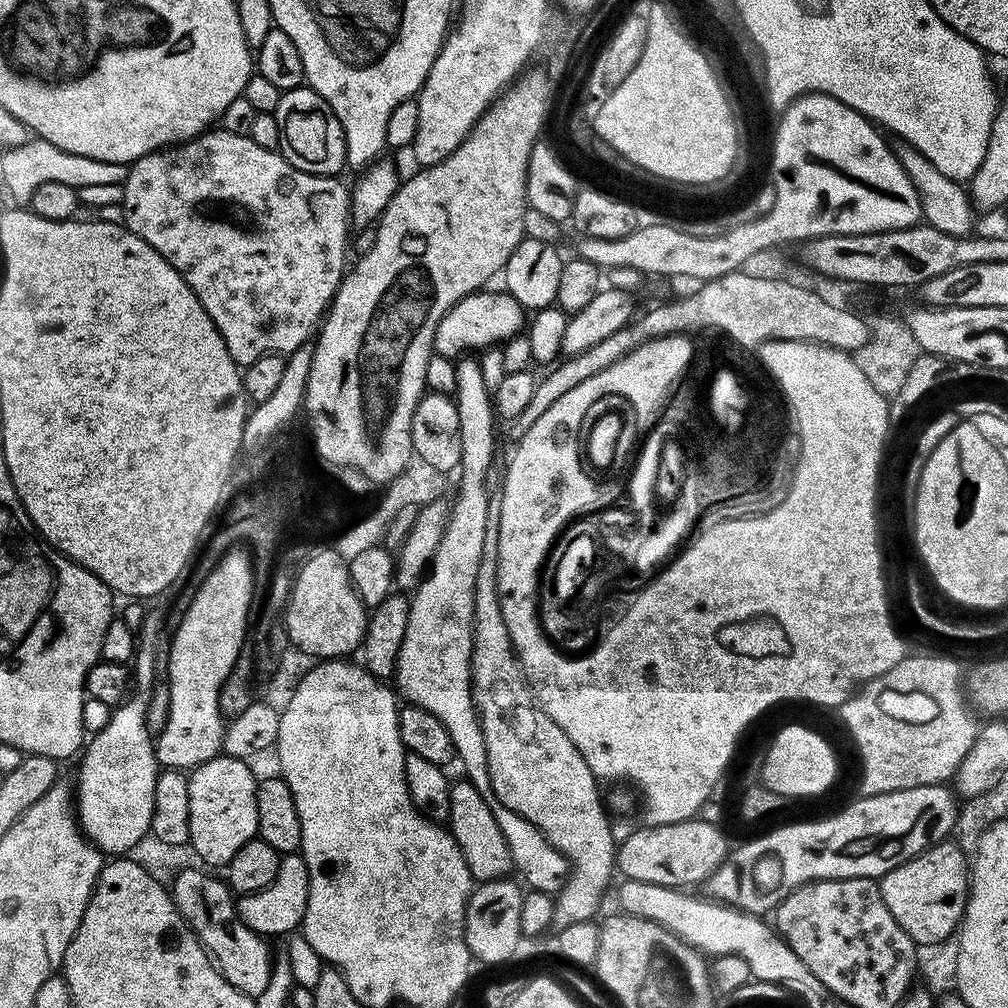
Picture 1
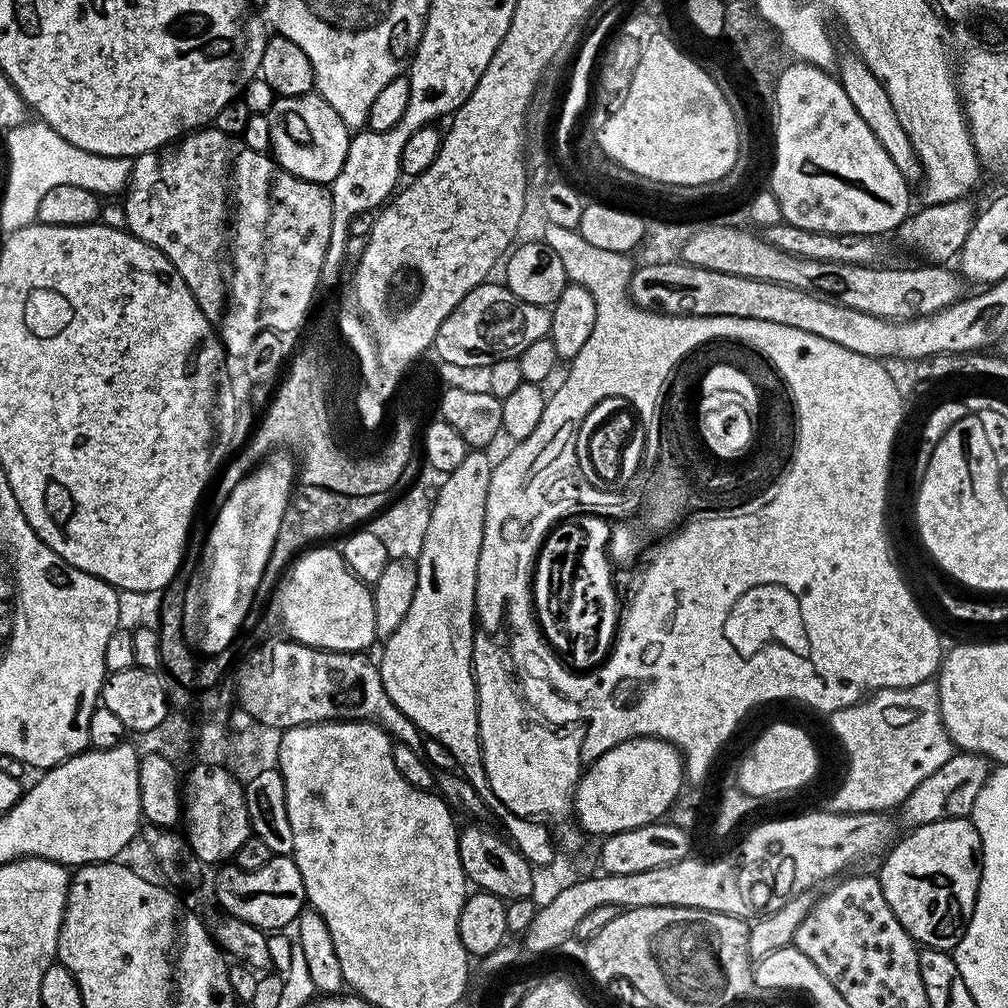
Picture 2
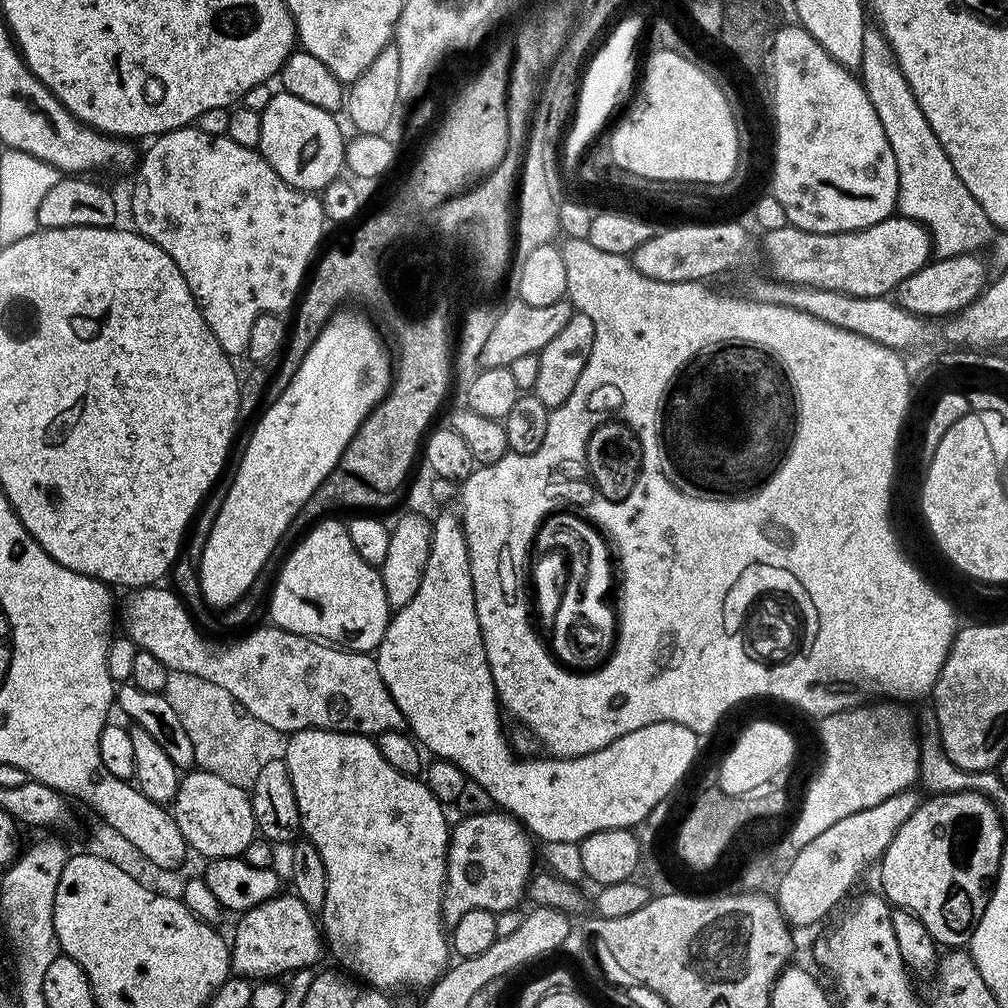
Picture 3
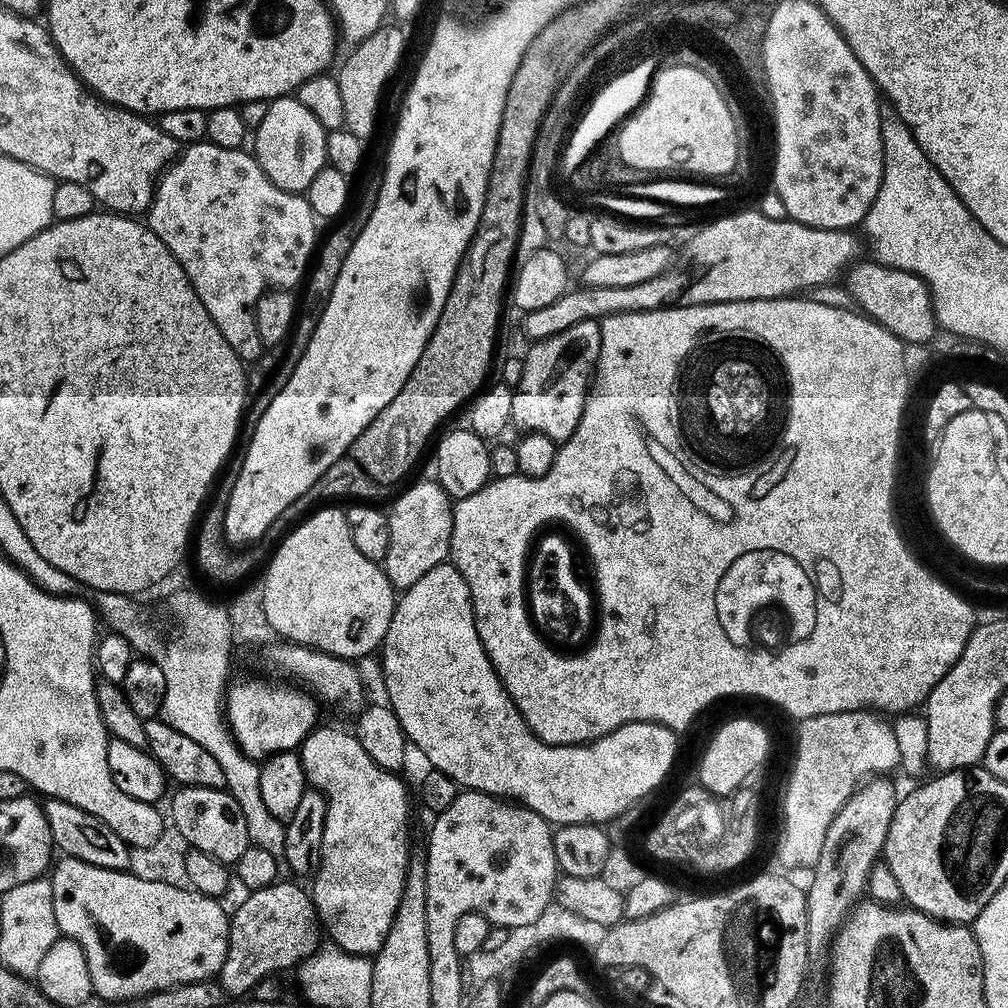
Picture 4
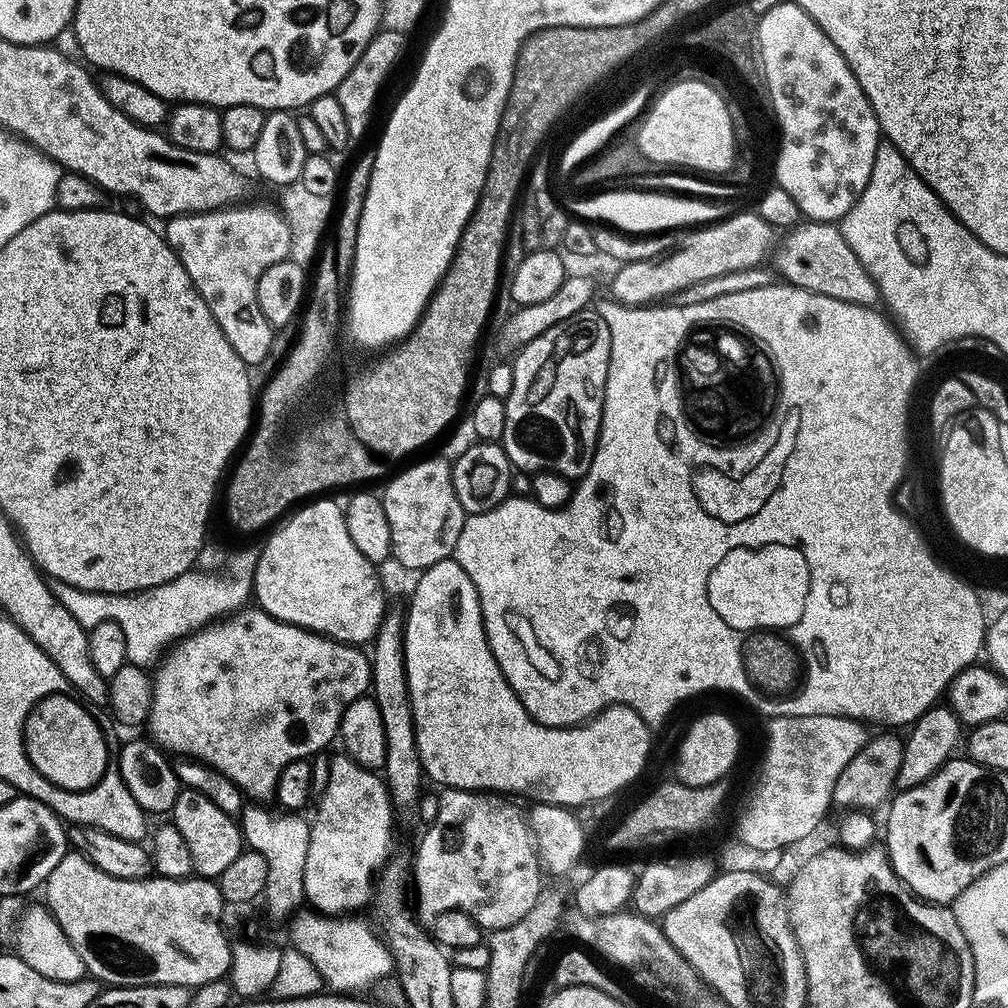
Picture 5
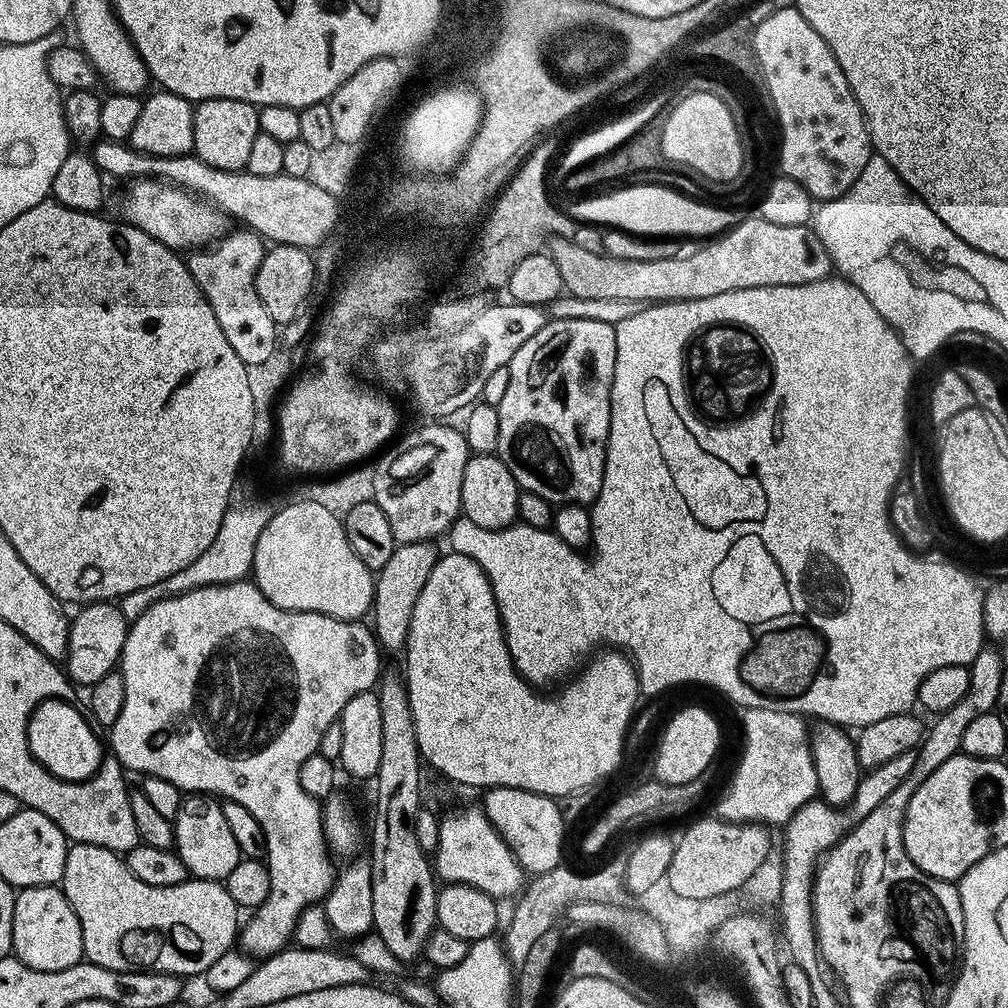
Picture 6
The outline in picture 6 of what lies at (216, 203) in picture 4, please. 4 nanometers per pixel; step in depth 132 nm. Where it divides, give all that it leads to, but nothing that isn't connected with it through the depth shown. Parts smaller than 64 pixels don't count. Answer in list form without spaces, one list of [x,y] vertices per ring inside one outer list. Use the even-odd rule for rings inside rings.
[[[229,231],[215,244],[193,251],[186,263],[206,302],[210,302],[210,310],[214,310],[214,318],[218,318],[226,342],[230,342],[234,354],[238,354],[244,364],[252,364],[265,361],[273,353],[278,325],[271,320],[256,293],[256,275],[265,256],[265,241],[257,232],[243,231]]]

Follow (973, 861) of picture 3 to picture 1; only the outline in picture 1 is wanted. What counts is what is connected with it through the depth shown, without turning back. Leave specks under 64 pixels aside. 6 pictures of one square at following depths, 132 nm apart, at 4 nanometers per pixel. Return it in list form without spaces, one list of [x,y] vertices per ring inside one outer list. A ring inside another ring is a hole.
[[[936,842],[904,864],[879,877],[882,902],[894,914],[894,922],[910,934],[917,945],[937,944],[953,939],[964,919],[970,891],[970,864],[964,861],[965,849],[959,843]]]

